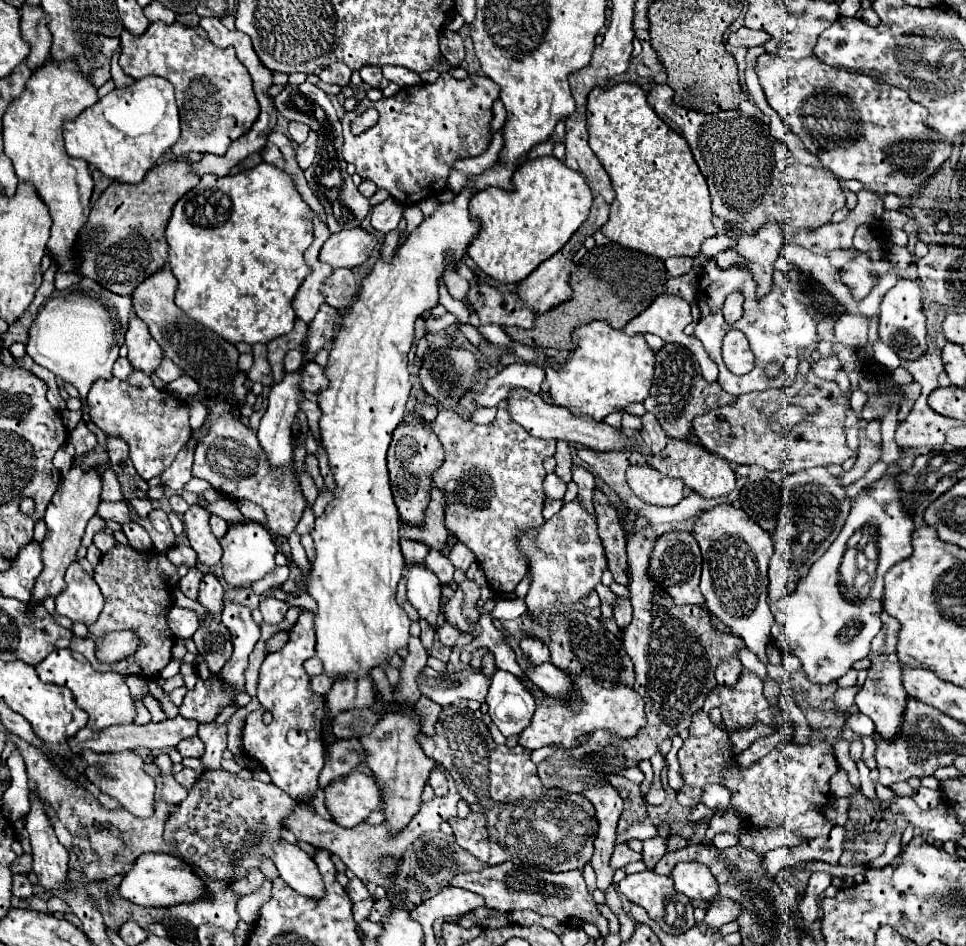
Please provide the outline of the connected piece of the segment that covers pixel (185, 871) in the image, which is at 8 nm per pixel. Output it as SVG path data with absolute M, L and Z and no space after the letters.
M143 854L139 856L131 870L123 876L119 886L121 898L137 904L137 906L175 906L181 902L193 902L205 894L205 884L183 860L169 854Z

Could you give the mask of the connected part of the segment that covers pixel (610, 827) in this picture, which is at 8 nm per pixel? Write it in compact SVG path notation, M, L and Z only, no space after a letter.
M603 784L603 788L587 788L587 792L581 794L587 800L591 800L597 810L599 832L595 838L595 852L591 858L591 866L595 868L597 874L597 888L605 893L613 884L613 870L609 866L609 858L613 854L615 830L617 830L617 820L623 812L623 800L611 784Z

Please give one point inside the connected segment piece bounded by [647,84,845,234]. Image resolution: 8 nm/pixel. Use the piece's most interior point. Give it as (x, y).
(753, 178)

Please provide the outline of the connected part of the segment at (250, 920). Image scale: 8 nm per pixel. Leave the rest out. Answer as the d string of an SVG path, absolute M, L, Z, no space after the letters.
M265 880L265 884L263 884L257 892L253 892L253 894L249 894L249 896L243 896L243 898L237 902L237 914L239 914L239 918L241 918L243 922L247 922L247 924L253 926L253 924L259 920L261 906L263 906L265 902L269 902L269 900L271 900L271 882Z

